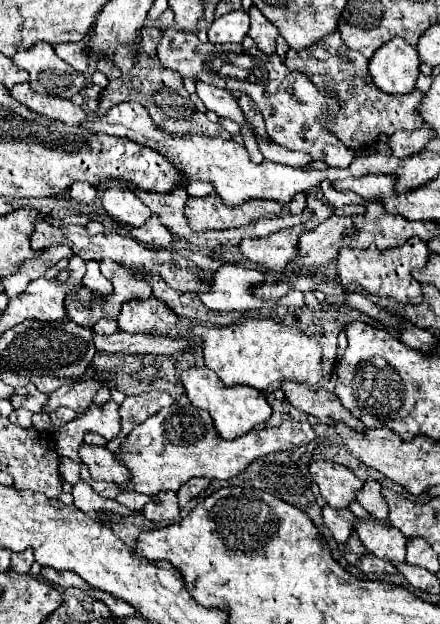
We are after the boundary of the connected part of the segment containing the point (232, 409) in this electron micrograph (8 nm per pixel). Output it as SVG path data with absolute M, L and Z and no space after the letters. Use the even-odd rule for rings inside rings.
M189 368L181 374L181 382L185 386L185 392L191 400L191 404L199 410L205 410L211 414L215 430L219 432L219 438L231 440L237 438L255 426L261 426L271 416L271 406L267 404L263 392L249 388L249 386L225 386L217 374L209 368Z

